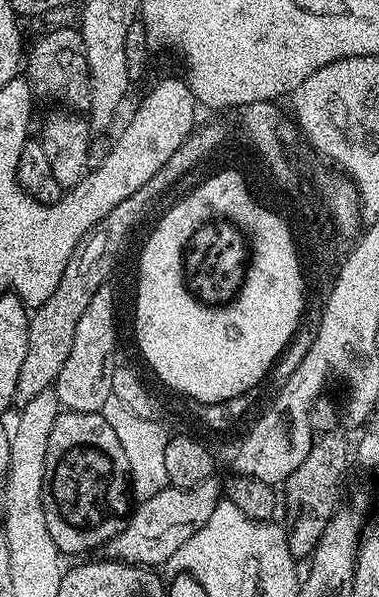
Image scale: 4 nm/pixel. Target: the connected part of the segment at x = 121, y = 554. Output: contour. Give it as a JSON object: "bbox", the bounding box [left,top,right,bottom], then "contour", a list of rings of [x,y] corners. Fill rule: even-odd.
{"bbox":[106,479,222,567],"contour":[[[209,479],[196,485],[193,489],[166,488],[158,491],[150,499],[139,502],[131,510],[128,525],[106,546],[107,556],[114,561],[125,561],[127,565],[160,567],[210,519],[210,511],[222,499],[222,485],[216,479]],[[160,565],[160,566],[156,566]]]}

